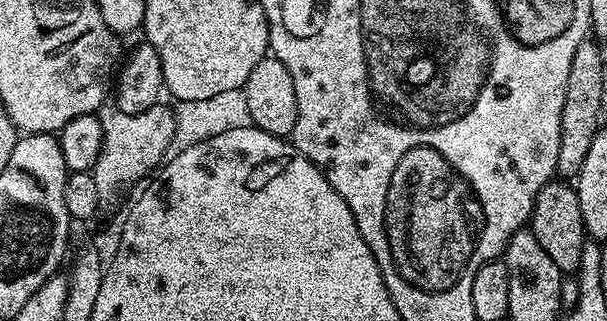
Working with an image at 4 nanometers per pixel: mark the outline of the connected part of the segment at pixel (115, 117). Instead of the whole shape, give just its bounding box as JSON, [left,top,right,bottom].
[92,102,176,199]

